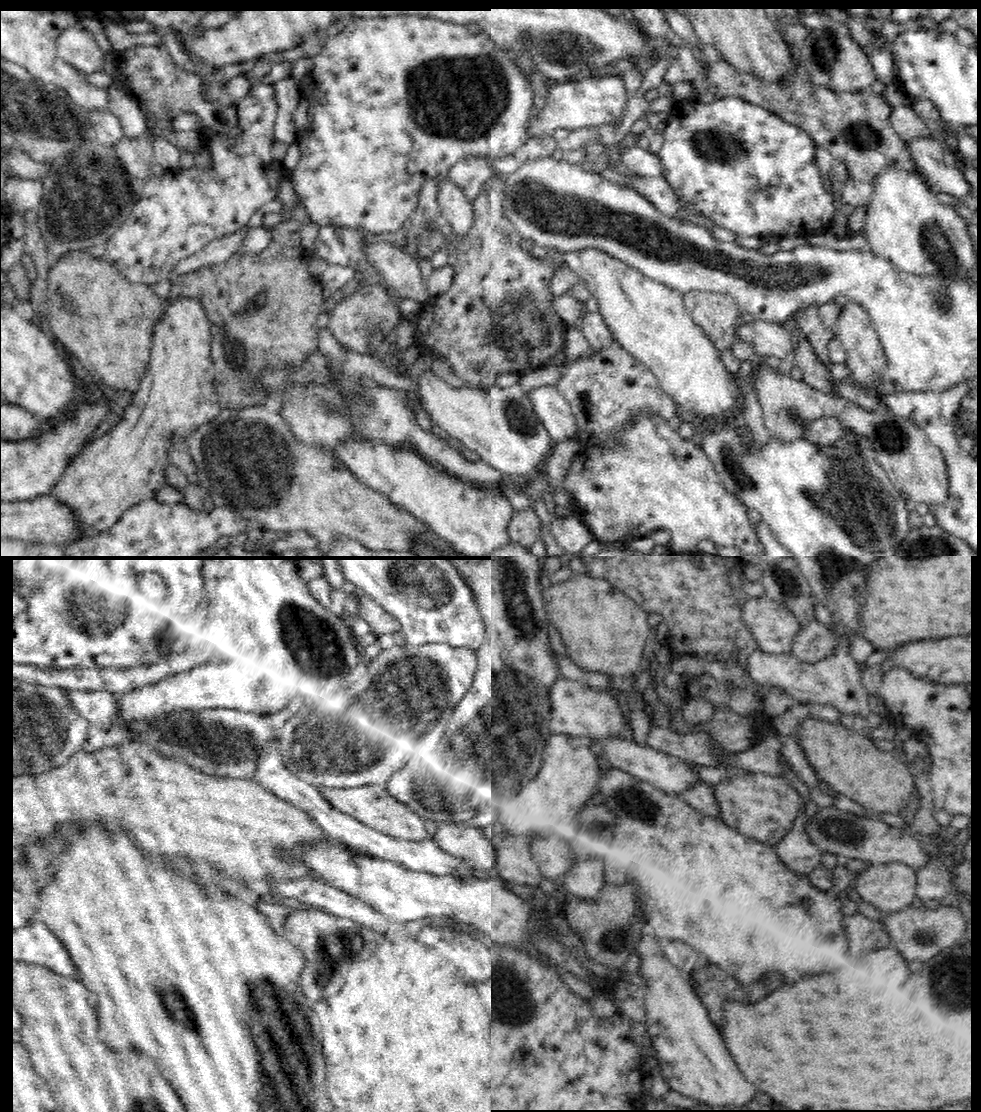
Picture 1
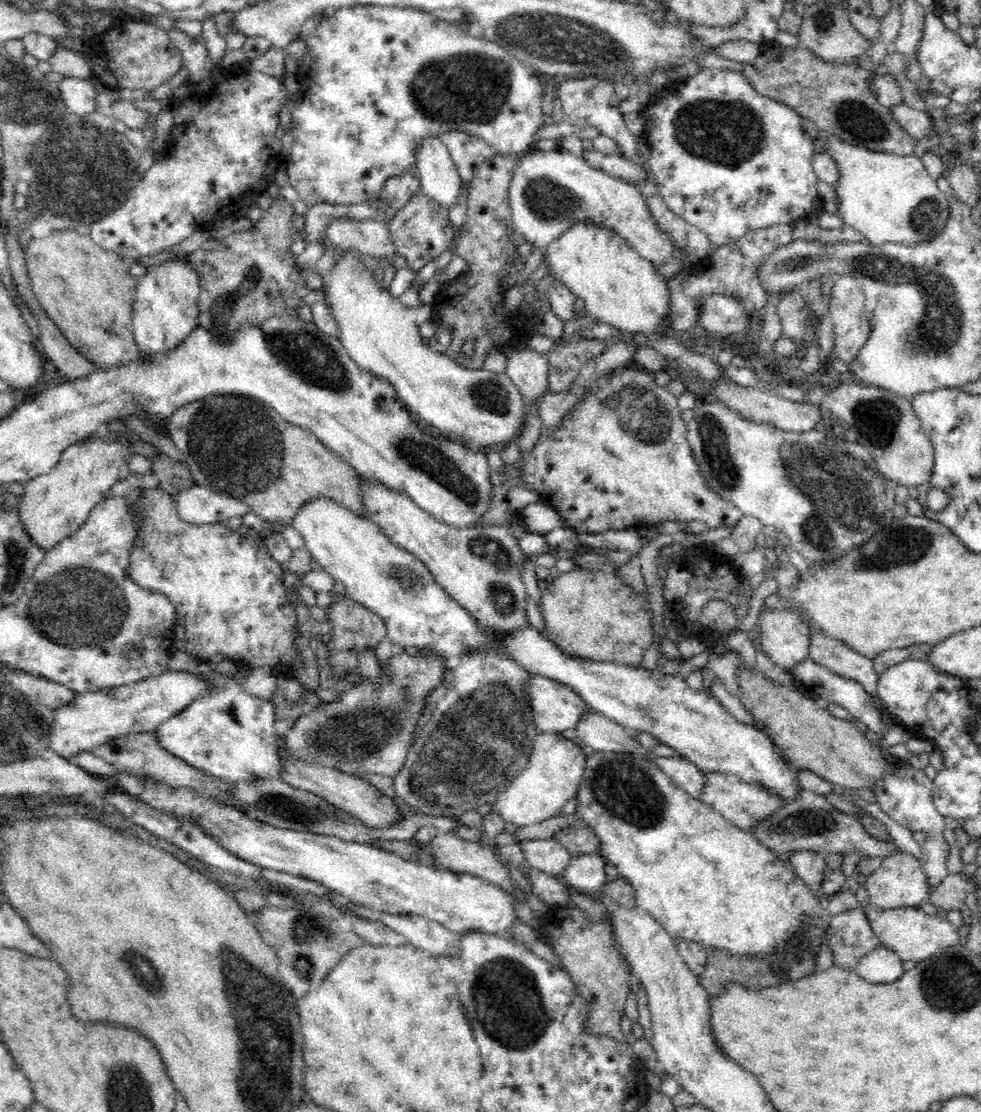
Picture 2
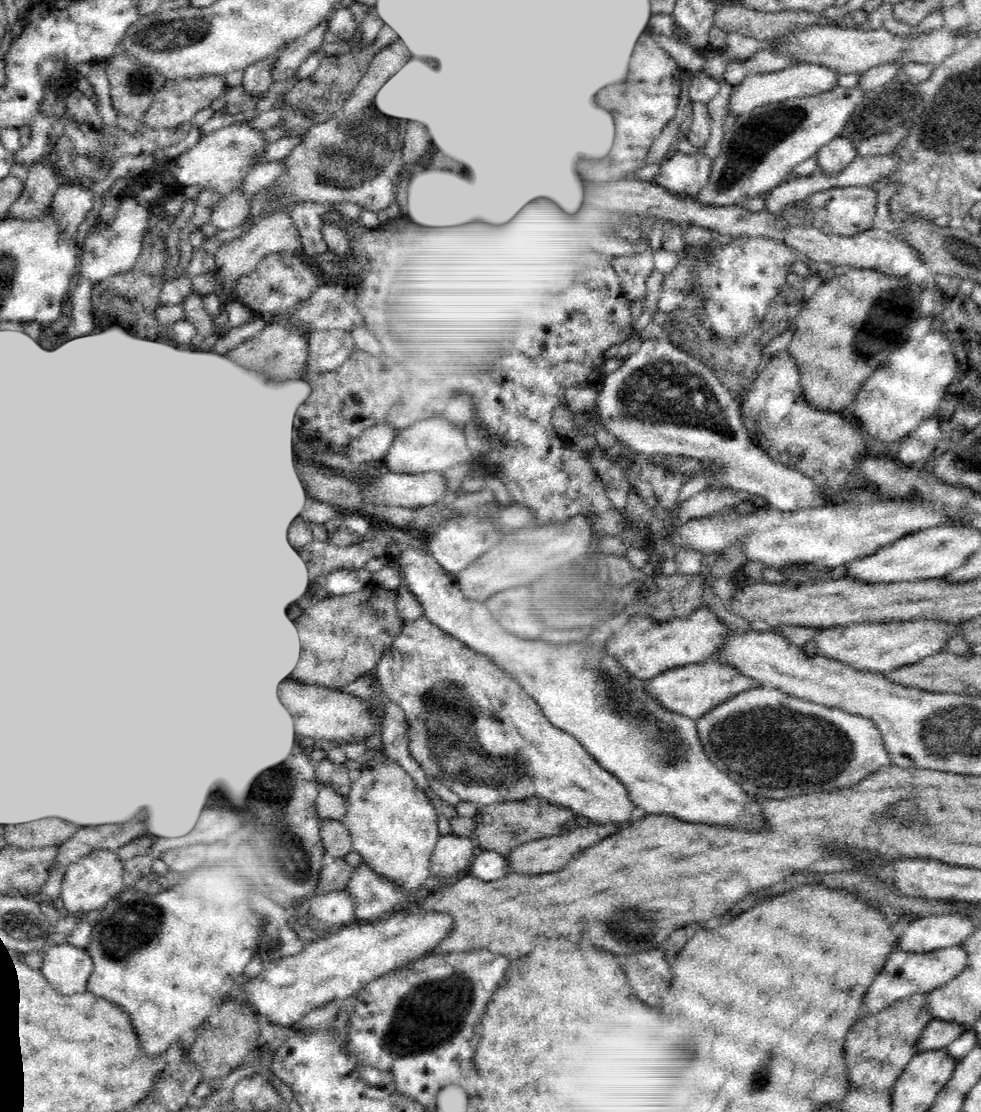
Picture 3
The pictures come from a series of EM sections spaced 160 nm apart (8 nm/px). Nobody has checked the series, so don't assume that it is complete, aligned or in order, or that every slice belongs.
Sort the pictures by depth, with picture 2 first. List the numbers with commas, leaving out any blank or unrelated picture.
2, 1, 3

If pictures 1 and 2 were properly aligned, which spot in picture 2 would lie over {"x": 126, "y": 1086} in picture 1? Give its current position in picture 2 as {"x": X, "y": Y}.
{"x": 119, "y": 1085}

